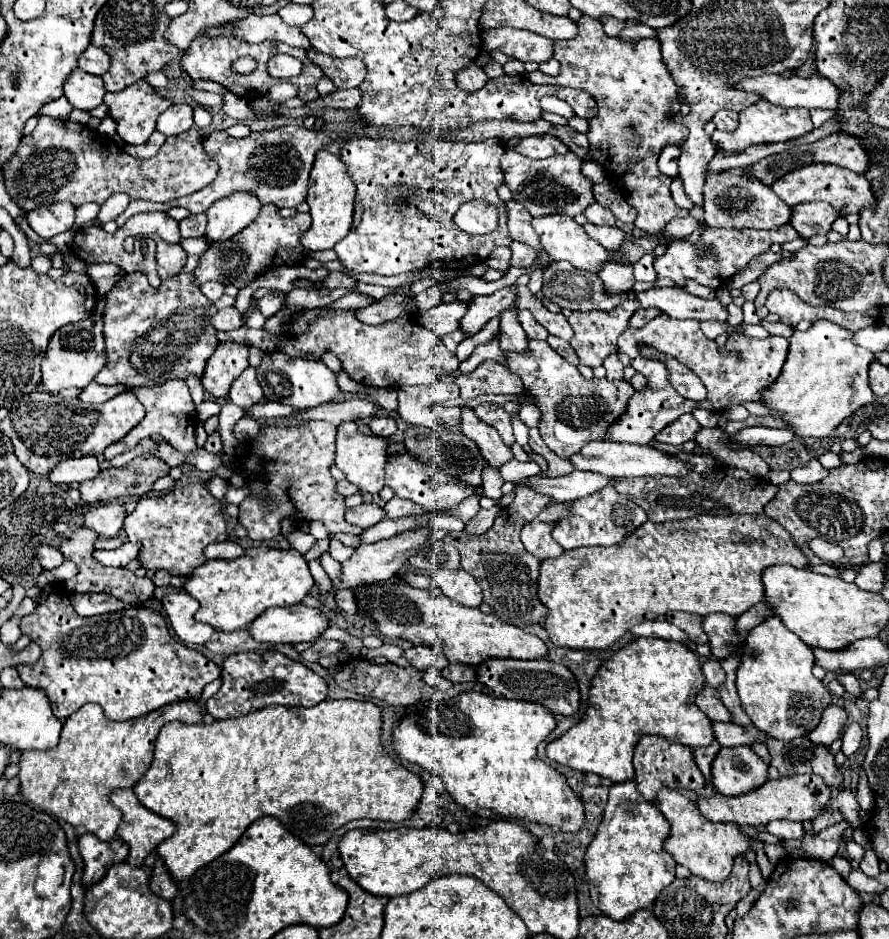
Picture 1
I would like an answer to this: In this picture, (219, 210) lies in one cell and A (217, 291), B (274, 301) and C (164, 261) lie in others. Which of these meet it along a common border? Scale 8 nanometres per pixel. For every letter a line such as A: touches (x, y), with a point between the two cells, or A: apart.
A: apart
B: apart
C: apart

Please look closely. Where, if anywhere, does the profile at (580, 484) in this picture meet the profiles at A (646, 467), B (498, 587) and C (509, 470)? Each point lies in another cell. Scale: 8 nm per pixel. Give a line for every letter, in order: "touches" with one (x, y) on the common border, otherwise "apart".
A: touches (594, 472)
B: touches (536, 490)
C: touches (526, 476)

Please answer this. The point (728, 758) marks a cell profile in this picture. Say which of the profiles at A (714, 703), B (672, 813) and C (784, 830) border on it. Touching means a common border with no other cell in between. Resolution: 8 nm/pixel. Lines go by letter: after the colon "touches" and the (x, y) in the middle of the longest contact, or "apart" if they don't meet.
A: apart
B: apart
C: apart

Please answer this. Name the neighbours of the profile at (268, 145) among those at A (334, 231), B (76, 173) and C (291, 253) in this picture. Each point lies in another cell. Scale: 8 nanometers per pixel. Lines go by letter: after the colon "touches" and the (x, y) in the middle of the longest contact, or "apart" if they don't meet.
A: touches (309, 173)
B: touches (192, 192)
C: touches (271, 204)

